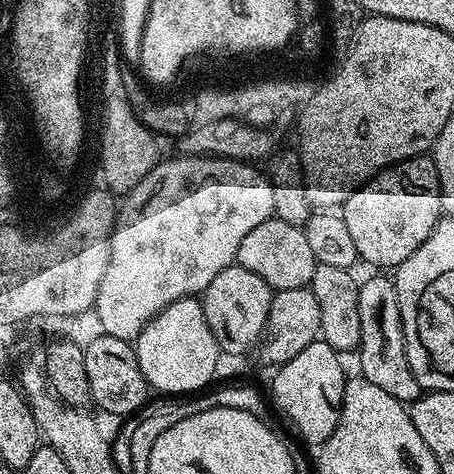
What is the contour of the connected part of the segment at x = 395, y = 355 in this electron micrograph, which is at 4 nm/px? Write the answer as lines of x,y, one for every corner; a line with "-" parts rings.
385,275
369,277
357,286
359,291
359,325
361,327
360,376
366,377
375,387
387,391
396,401
412,403
420,399
423,390
419,379
411,371
405,354
405,332
403,319
399,315
399,295
392,280

